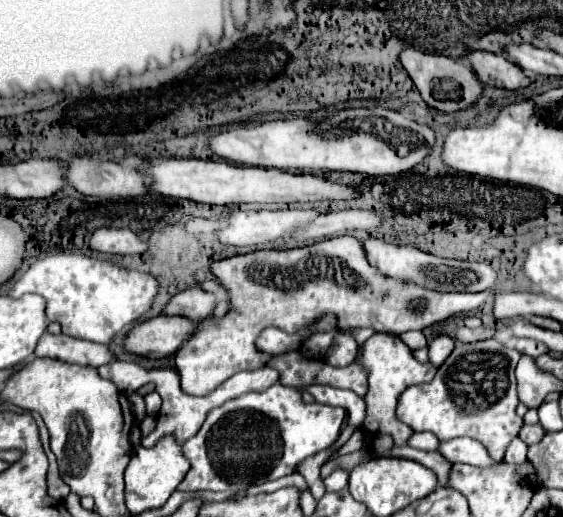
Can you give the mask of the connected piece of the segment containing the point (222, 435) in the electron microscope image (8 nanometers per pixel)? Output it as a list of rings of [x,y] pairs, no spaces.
[[[278,382],[264,392],[248,392],[228,400],[210,410],[202,428],[182,444],[190,470],[178,490],[244,490],[288,476],[298,462],[330,448],[338,440],[344,418],[344,408],[320,402],[306,404],[296,388],[286,388]]]

